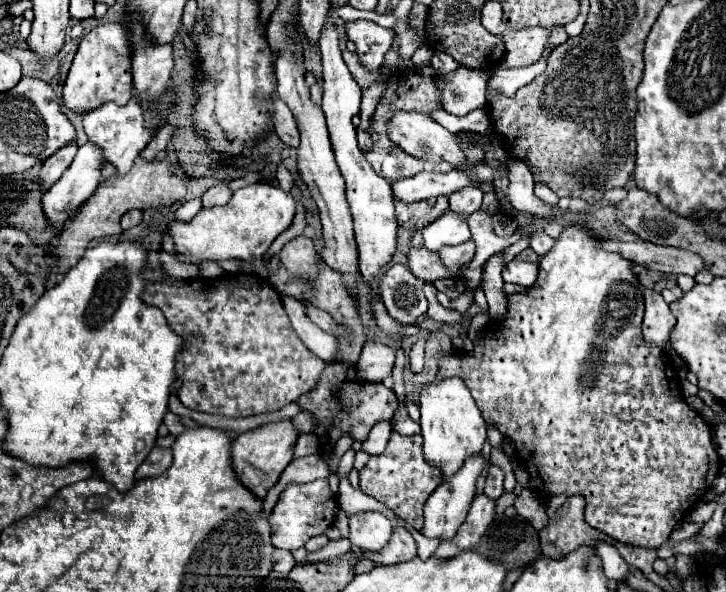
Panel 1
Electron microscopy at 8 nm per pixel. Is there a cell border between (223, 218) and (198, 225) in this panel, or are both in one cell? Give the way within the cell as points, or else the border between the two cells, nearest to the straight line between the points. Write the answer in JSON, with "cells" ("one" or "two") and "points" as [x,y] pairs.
{"cells":"one","points":[[209,216]]}

